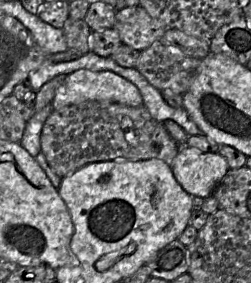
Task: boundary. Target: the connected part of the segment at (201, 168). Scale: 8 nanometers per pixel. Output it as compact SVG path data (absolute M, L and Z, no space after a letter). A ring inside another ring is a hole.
M180 146L170 164L176 181L190 196L211 196L230 169L227 161L217 152L202 152L197 148Z

